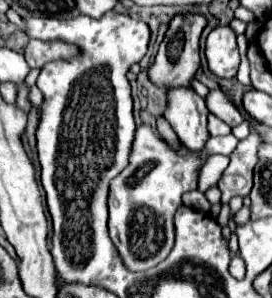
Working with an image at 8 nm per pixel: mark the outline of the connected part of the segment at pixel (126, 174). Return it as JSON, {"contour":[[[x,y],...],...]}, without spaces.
{"contour":[[[141,124],[135,132],[133,140],[133,158],[129,166],[111,182],[111,198],[109,198],[109,236],[121,254],[123,264],[131,272],[141,272],[163,262],[173,250],[175,230],[173,230],[173,214],[181,204],[181,196],[187,190],[197,188],[197,172],[203,166],[205,158],[211,154],[229,156],[237,138],[233,134],[221,138],[209,138],[205,150],[201,154],[189,154],[185,146],[173,148],[165,140],[153,134],[153,130]]]}

